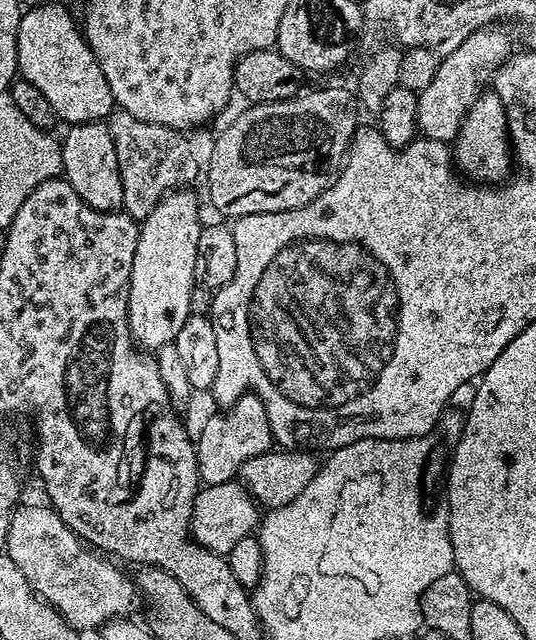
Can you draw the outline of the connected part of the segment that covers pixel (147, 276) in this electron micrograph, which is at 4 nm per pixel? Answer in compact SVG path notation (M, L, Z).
M183 187L173 193L167 193L163 201L141 222L136 243L136 255L132 259L130 276L130 295L126 299L130 316L130 333L143 350L158 351L169 346L180 335L180 327L192 315L190 296L195 287L194 268L196 267L196 243L200 243L200 231L204 218L198 214L198 197Z

